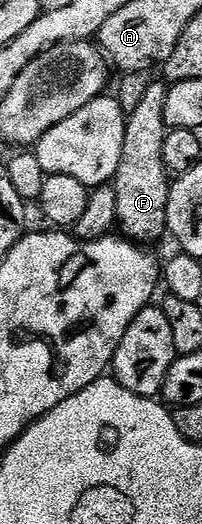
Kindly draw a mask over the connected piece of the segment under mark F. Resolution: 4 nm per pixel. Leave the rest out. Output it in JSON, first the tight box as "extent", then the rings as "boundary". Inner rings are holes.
{"extent":[112,82,172,245],"boundary":[[[151,82],[140,105],[126,117],[124,153],[120,153],[120,169],[112,180],[116,193],[117,230],[131,243],[139,245],[154,245],[150,243],[167,234],[168,193],[172,182],[164,165],[164,137],[168,130],[164,121],[167,90],[165,82]]]}

